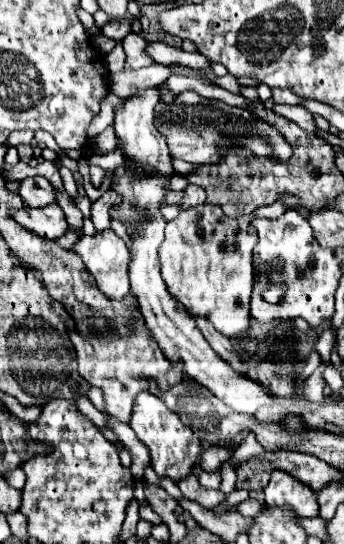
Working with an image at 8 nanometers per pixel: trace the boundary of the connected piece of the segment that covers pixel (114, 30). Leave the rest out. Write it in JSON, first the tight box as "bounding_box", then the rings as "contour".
{"bounding_box":[100,20,130,42],"contour":[[[112,20],[112,22],[108,22],[100,32],[102,32],[106,38],[112,38],[112,40],[120,42],[120,40],[128,34],[128,30],[130,30],[128,22],[116,22],[116,20]]]}

